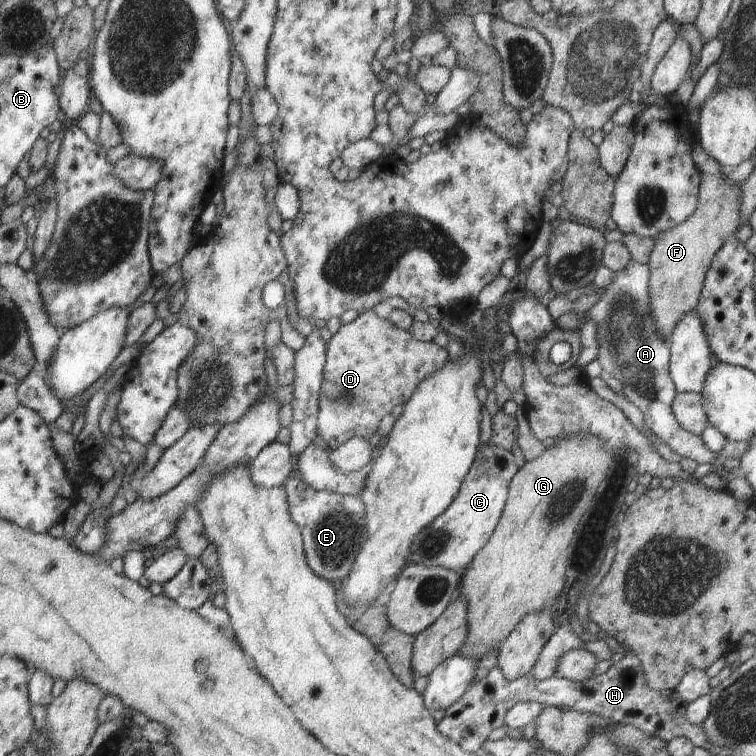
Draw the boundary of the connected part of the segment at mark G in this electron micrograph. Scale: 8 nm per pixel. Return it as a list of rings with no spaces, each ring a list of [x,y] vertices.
[[[576,434],[566,438],[556,438],[555,445],[536,459],[526,461],[509,486],[508,500],[488,544],[474,556],[472,562],[463,570],[461,594],[468,602],[468,638],[459,654],[468,658],[484,658],[488,652],[499,648],[516,628],[516,624],[526,614],[543,610],[548,600],[555,600],[564,588],[564,572],[568,560],[568,544],[572,534],[590,508],[599,484],[604,482],[614,452],[602,450],[602,440],[594,434]]]

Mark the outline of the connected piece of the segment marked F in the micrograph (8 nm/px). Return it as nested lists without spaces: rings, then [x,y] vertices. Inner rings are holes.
[[[724,170],[714,175],[705,172],[700,172],[699,175],[698,208],[682,224],[666,232],[660,232],[654,239],[654,246],[649,254],[650,312],[656,332],[664,342],[669,342],[678,320],[695,310],[703,289],[705,274],[716,252],[742,227],[740,216],[742,182],[740,184],[728,182]]]

